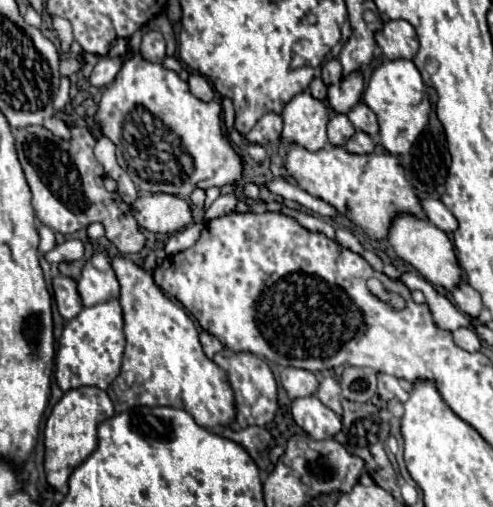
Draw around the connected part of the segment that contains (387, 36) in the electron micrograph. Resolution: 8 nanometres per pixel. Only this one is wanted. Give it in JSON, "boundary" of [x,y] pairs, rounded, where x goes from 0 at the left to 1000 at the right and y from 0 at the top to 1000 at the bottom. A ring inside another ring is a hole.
{"boundary":[[[817,37],[785,41],[777,57],[761,65],[761,81],[789,116],[838,116],[850,93],[842,57]]]}

